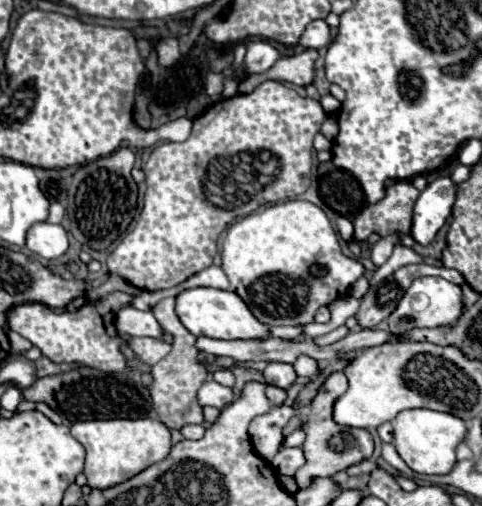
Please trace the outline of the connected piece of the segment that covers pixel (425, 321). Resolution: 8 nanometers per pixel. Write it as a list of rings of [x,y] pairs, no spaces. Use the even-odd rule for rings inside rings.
[[[423,276],[417,278],[411,288],[401,298],[397,310],[389,316],[389,330],[393,334],[401,334],[411,328],[435,328],[453,324],[463,310],[463,292],[461,286],[441,278],[441,276]]]

